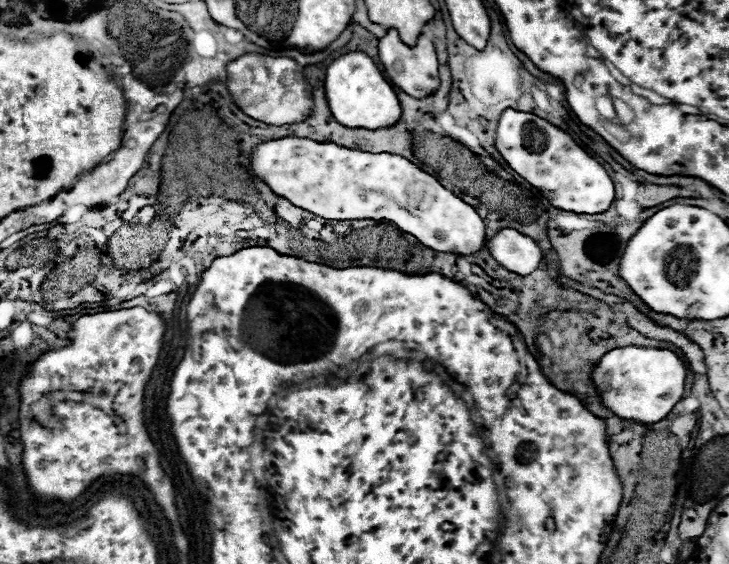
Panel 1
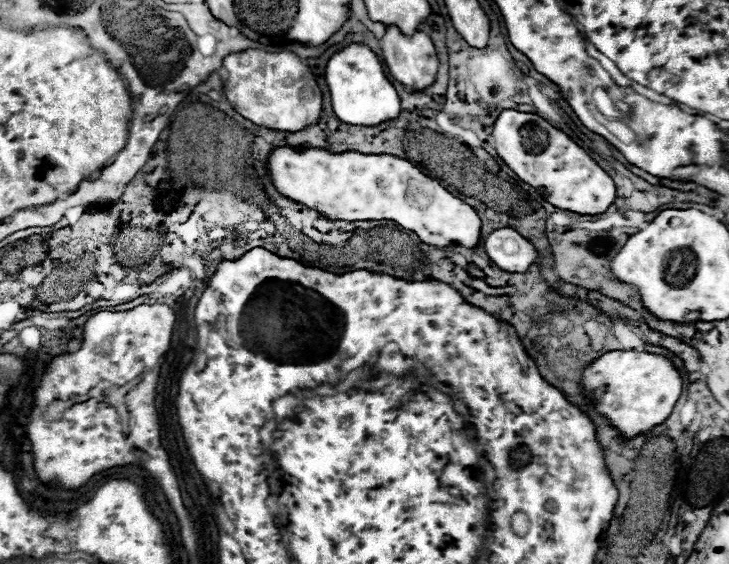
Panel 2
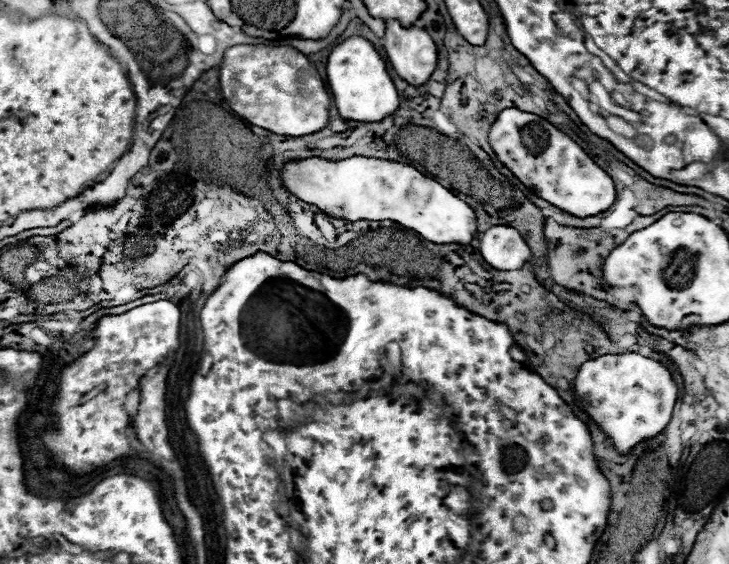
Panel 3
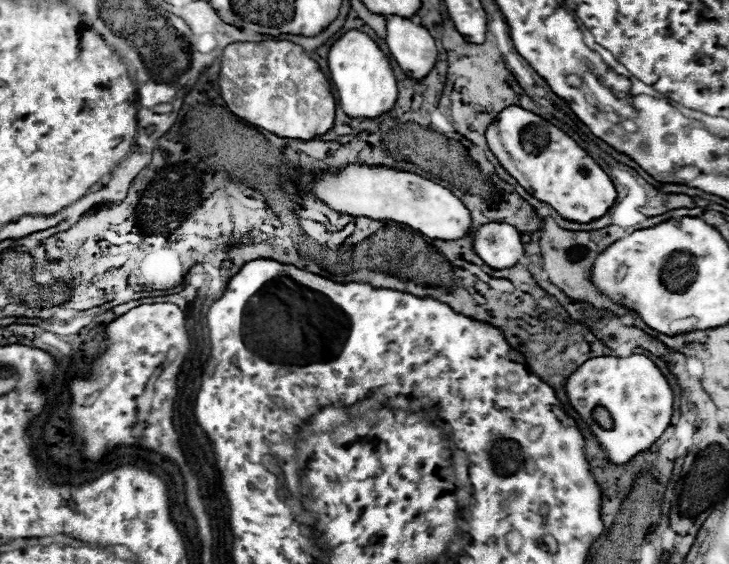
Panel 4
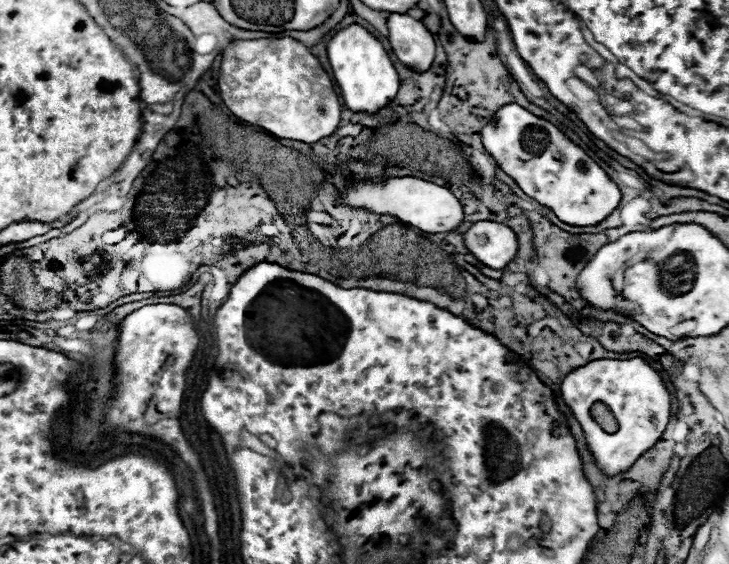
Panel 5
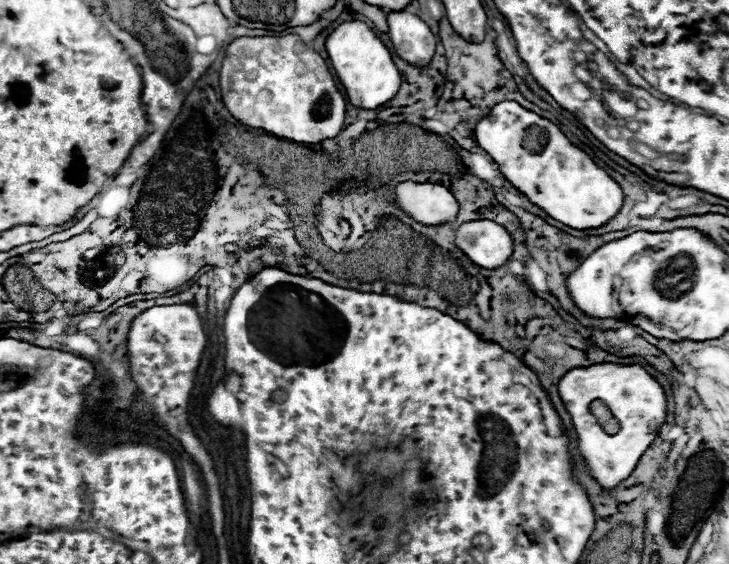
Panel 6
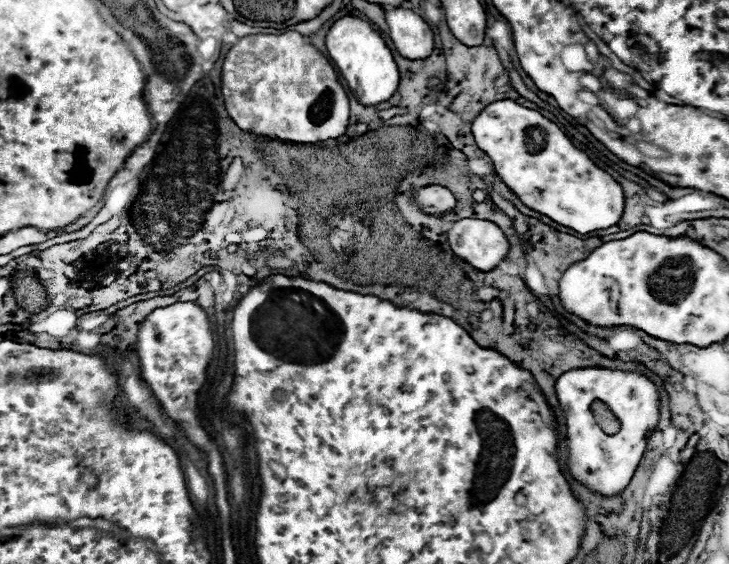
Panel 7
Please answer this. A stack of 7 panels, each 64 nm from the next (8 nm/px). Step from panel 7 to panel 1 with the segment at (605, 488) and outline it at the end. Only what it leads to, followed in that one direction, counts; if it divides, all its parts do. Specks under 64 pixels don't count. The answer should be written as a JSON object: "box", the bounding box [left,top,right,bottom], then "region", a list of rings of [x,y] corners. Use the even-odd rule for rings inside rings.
{"box":[592,346,686,424],"region":[[[622,346],[610,350],[606,356],[602,356],[592,374],[604,406],[624,420],[632,418],[644,424],[654,424],[668,416],[674,404],[682,398],[684,378],[686,366],[672,350],[642,346]]]}

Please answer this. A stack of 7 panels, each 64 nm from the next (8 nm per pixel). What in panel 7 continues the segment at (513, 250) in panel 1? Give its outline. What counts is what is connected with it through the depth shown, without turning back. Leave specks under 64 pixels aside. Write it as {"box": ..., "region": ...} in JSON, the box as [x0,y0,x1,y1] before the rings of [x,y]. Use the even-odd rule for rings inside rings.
{"box":[448,218,510,270],"region":[[[464,218],[448,230],[450,248],[476,270],[494,270],[508,254],[510,242],[506,234],[490,220]]]}

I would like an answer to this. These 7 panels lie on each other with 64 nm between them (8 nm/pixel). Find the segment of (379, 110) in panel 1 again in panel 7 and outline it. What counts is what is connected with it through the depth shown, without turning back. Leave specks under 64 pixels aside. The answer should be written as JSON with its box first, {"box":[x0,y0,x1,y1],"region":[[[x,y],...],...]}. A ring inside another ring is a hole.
{"box":[326,16,400,106],"region":[[[344,16],[334,22],[326,34],[326,48],[336,70],[342,74],[346,86],[364,106],[376,106],[394,96],[400,84],[400,72],[394,56],[382,36],[364,20],[354,16]]]}

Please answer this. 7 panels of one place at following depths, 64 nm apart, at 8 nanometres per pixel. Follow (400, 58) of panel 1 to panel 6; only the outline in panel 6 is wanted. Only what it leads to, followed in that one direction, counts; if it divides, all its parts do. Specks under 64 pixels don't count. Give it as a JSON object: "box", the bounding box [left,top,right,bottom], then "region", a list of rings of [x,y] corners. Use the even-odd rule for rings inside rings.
{"box":[388,10,436,68],"region":[[[404,10],[388,12],[388,28],[390,28],[388,36],[392,40],[392,46],[402,60],[418,68],[430,64],[434,56],[436,36],[418,16],[408,14]]]}

